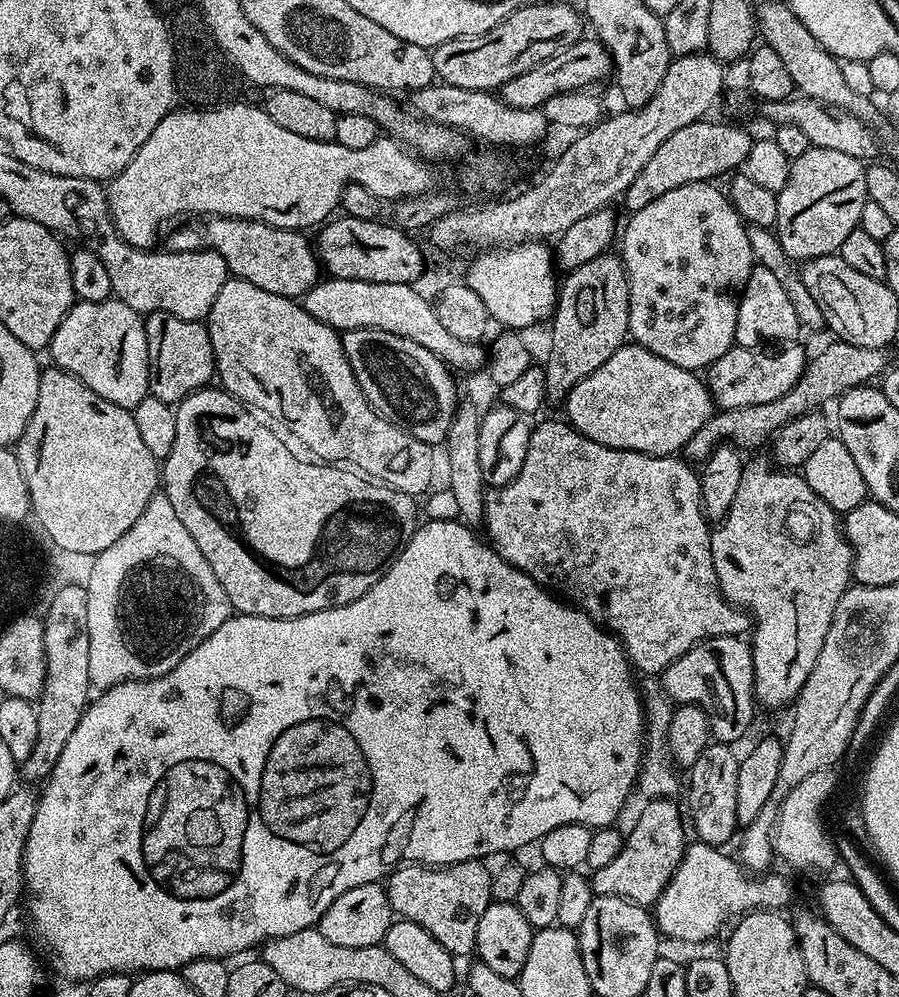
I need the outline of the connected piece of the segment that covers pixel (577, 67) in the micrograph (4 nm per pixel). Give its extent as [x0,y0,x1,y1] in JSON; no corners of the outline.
[498,38,613,109]

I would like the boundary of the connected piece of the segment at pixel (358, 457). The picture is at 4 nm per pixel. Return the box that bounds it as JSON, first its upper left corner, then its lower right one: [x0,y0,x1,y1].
[206,278,436,498]

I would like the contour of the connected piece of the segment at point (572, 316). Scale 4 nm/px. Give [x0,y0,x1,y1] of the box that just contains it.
[542,251,629,402]

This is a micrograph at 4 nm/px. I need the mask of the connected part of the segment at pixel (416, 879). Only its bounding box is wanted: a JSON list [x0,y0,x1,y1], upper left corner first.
[386,860,493,958]

